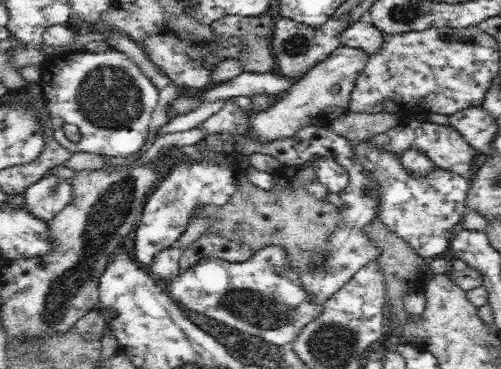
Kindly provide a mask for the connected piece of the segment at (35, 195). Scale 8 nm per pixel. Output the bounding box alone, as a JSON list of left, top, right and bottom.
[23,175,71,221]

